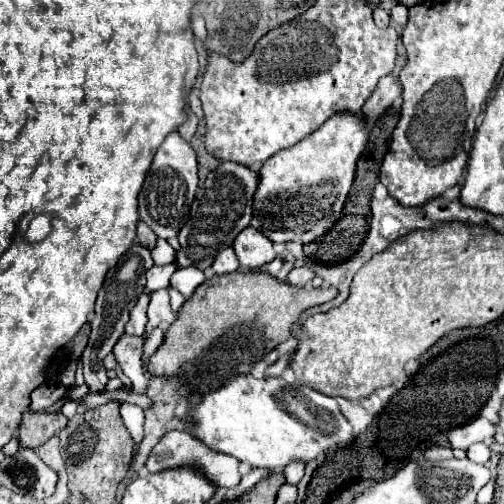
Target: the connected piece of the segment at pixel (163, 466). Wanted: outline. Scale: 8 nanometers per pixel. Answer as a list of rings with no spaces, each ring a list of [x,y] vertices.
[[[171,430],[167,432],[157,446],[153,448],[145,468],[153,474],[153,472],[163,472],[169,468],[193,468],[199,470],[201,474],[205,472],[205,478],[213,484],[213,486],[237,486],[241,480],[239,474],[239,460],[229,456],[229,454],[221,454],[221,452],[213,452],[209,450],[205,444],[201,444],[197,438],[189,436],[189,432],[185,430]]]

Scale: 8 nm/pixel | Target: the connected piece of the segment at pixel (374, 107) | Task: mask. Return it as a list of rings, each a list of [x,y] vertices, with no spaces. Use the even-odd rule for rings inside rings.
[[[387,74],[379,80],[375,92],[371,94],[371,98],[365,102],[363,106],[363,114],[369,118],[369,120],[377,120],[399,96],[401,96],[403,88],[399,84],[399,78],[393,76],[393,74]]]

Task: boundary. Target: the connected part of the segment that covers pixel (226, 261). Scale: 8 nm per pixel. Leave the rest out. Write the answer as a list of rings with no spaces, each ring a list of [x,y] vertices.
[[[225,248],[223,252],[219,252],[219,256],[213,262],[213,270],[215,274],[227,274],[227,272],[235,272],[239,268],[237,264],[237,256],[233,252],[233,248]]]

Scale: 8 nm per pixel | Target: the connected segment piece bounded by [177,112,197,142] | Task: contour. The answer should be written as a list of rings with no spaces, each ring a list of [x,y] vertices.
[[[189,112],[189,120],[185,124],[181,124],[177,132],[181,134],[181,138],[185,142],[191,142],[191,138],[195,136],[195,130],[197,130],[197,116],[193,112]]]

